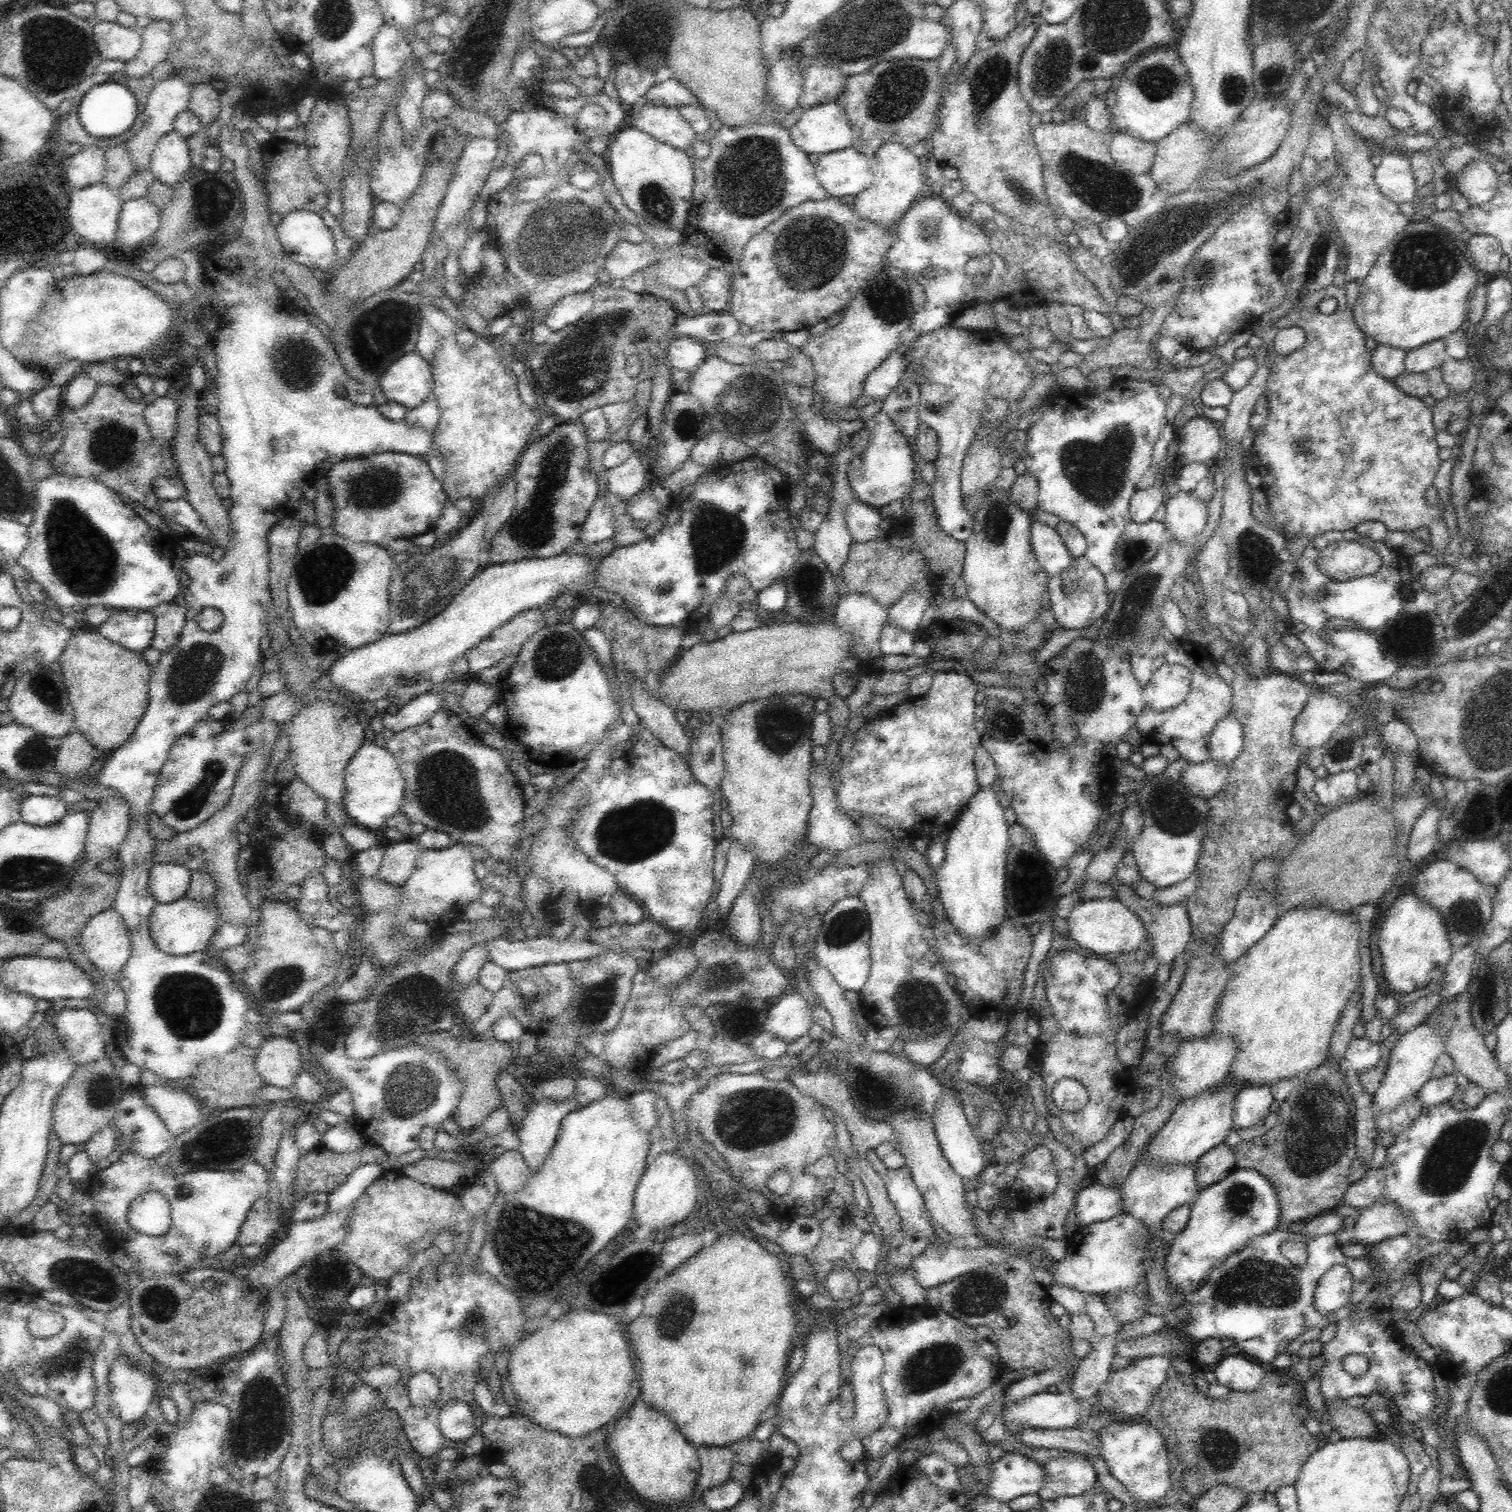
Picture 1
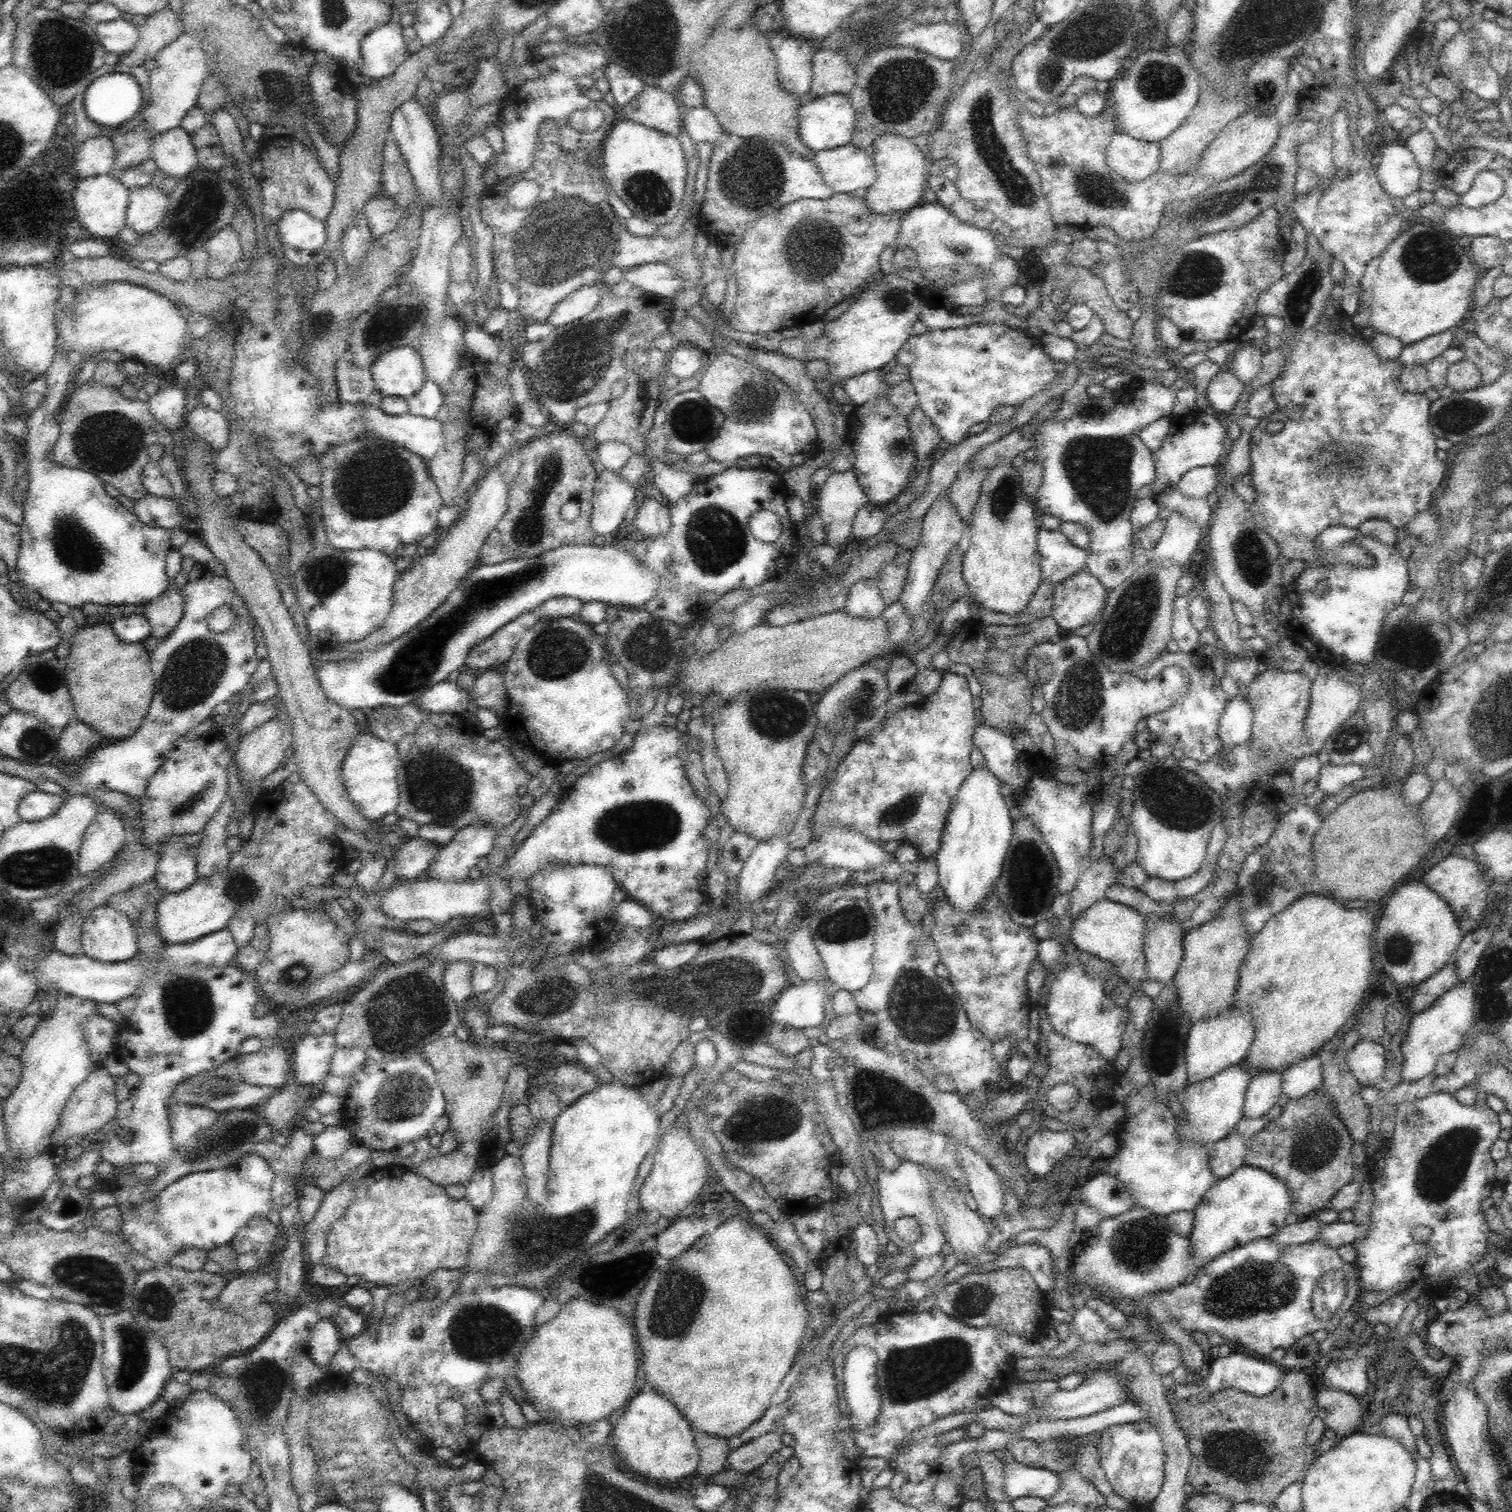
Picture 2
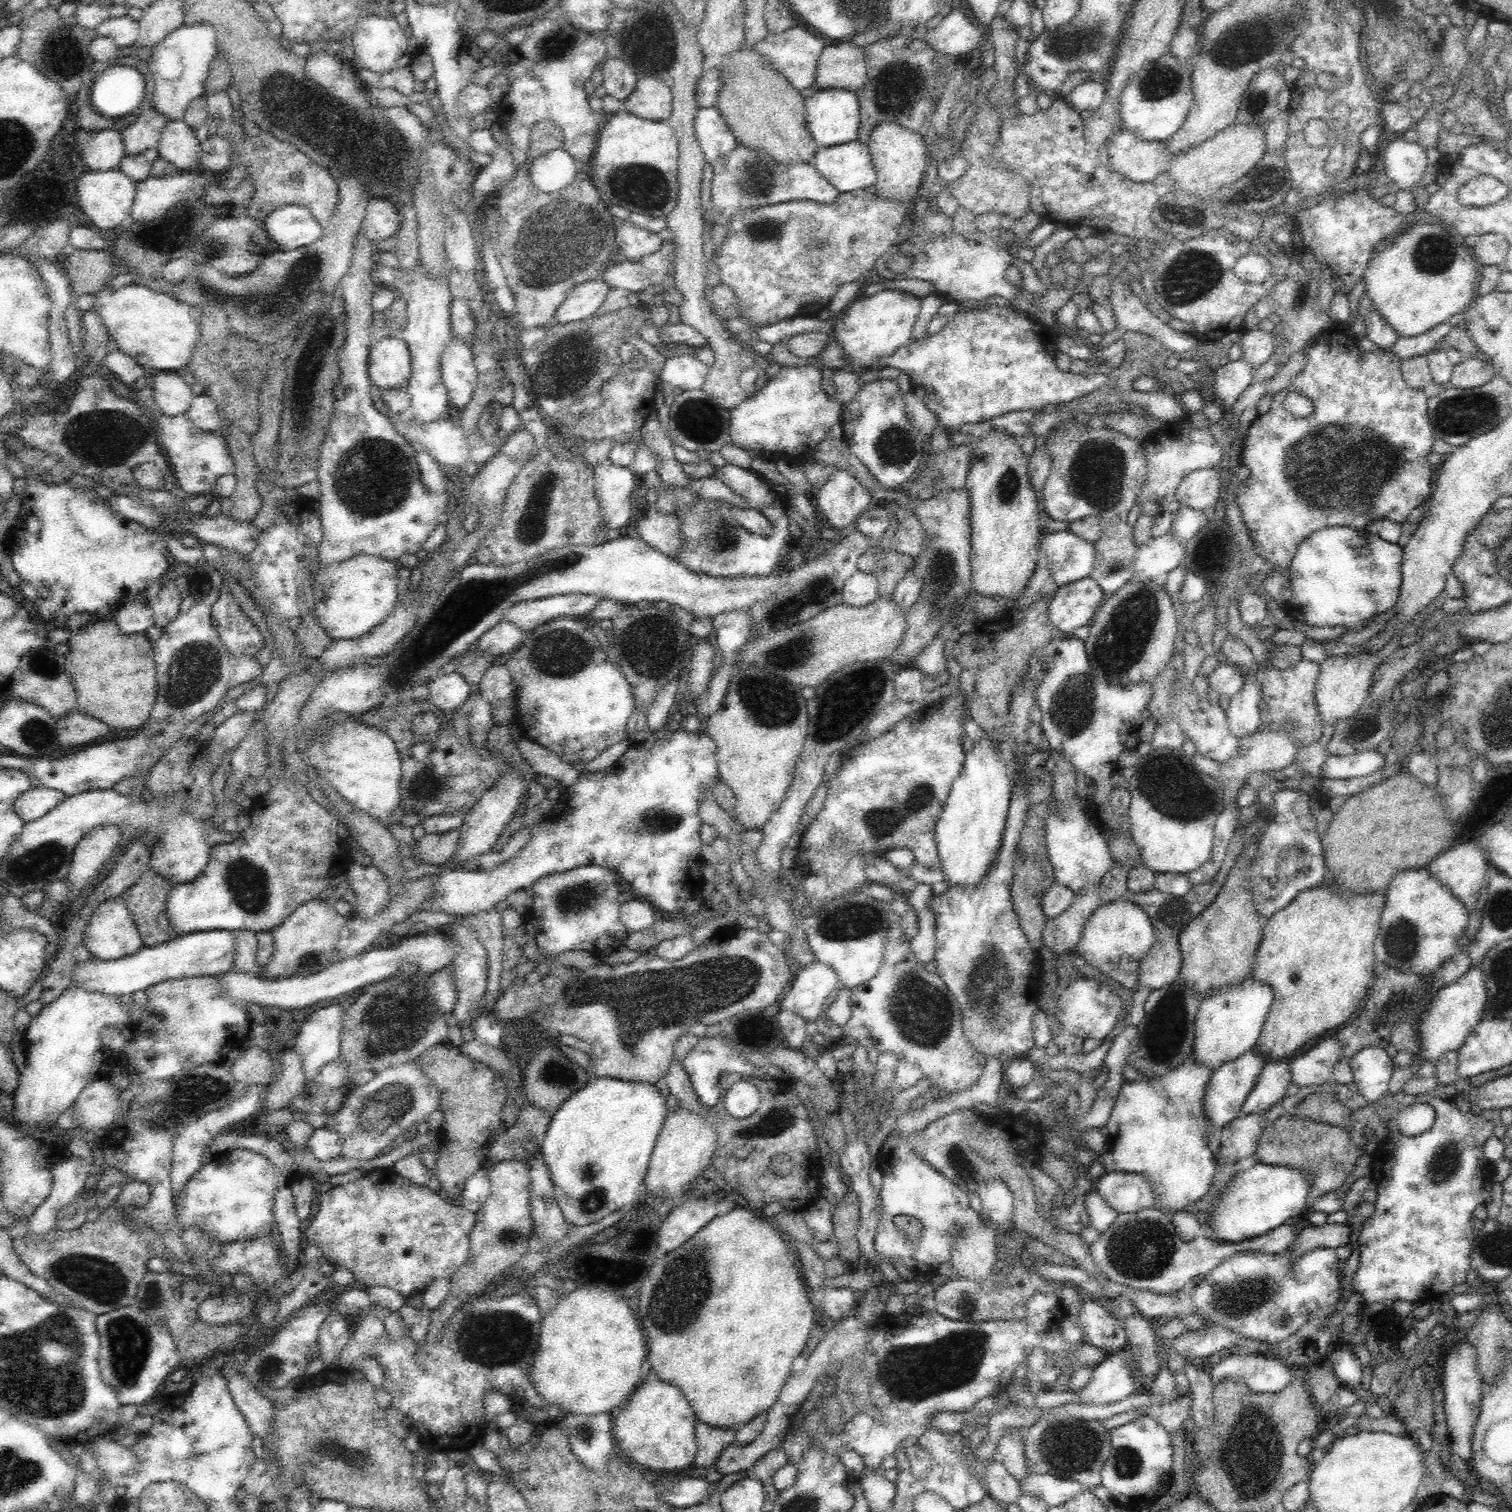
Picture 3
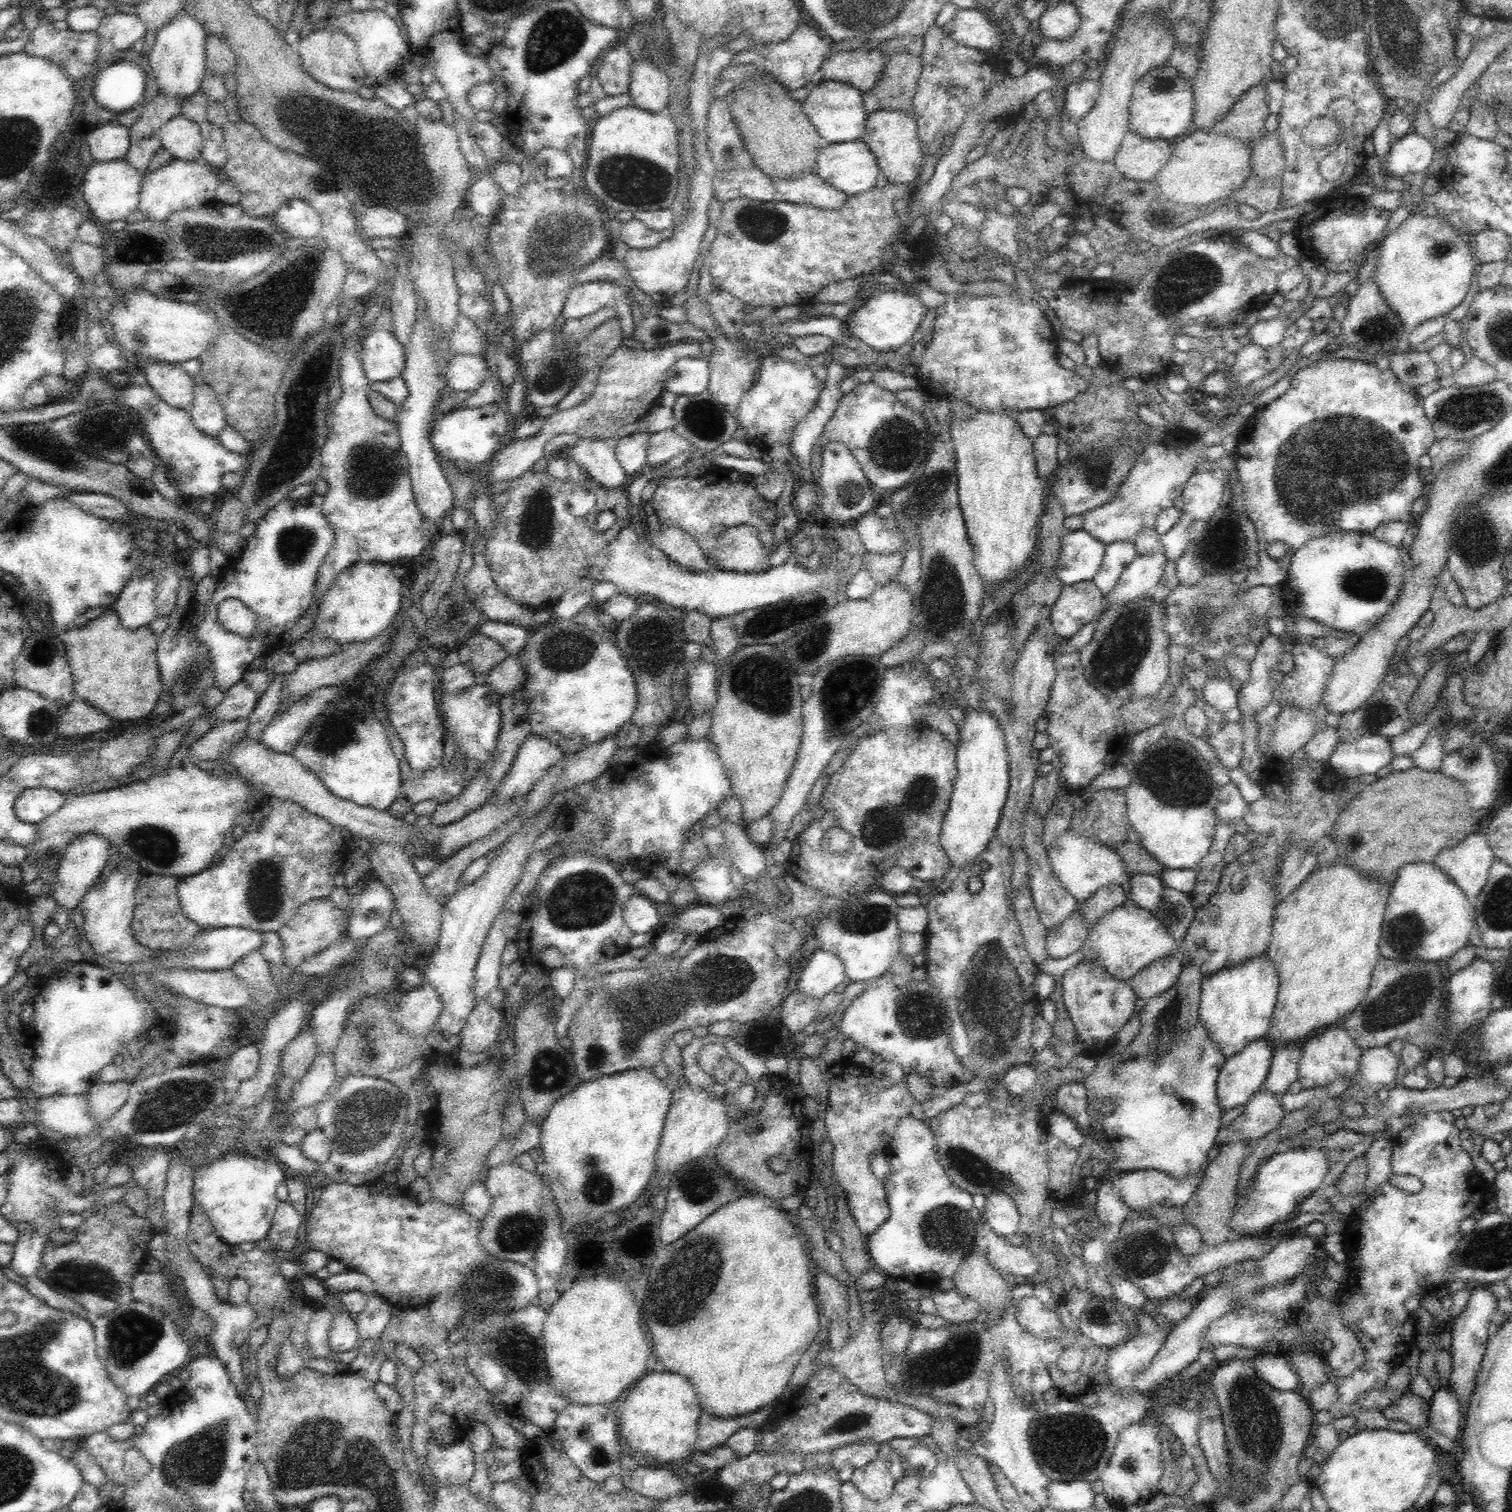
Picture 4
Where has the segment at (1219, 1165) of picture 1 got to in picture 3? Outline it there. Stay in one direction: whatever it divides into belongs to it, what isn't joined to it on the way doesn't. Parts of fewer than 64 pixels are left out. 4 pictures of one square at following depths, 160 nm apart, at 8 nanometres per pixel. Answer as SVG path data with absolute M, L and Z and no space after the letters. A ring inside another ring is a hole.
M1262 1113L1238 1117L1223 1126L1218 1132L1220 1149L1216 1155L1218 1163L1235 1165L1242 1158L1253 1157L1256 1152L1258 1136L1267 1122Z

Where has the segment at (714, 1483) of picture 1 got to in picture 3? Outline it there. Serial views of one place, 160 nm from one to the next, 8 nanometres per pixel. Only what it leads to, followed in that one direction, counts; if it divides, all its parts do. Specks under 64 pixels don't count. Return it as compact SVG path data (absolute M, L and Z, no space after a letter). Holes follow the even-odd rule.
M698 1421L695 1426L698 1450L693 1462L694 1466L701 1471L713 1468L717 1456L720 1456L724 1448L735 1441L734 1436L736 1436L735 1427L713 1427Z

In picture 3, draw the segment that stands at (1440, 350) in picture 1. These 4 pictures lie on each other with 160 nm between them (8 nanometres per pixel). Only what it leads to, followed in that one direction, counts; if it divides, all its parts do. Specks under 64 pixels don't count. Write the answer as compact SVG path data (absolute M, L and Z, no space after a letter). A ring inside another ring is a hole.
M1446 321L1418 334L1418 336L1399 336L1389 351L1399 356L1401 360L1418 355L1427 355L1429 352L1440 349L1444 336L1450 332L1452 327L1449 321Z

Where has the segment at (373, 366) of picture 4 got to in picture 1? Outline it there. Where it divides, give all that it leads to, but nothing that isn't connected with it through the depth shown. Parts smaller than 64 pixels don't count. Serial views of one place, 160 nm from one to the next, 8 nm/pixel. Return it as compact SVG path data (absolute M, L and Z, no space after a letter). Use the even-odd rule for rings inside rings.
M416 350L407 352L404 356L398 357L388 370L380 378L379 387L383 390L388 401L398 403L402 407L411 409L424 403L430 395L433 394L433 368L428 365L423 356L420 356Z

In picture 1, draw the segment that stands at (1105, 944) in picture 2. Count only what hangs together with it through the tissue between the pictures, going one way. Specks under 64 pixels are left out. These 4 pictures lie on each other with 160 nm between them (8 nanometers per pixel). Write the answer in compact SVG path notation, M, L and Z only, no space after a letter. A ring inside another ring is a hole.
M1106 896L1082 900L1076 904L1067 918L1069 936L1082 948L1088 948L1100 956L1114 955L1116 952L1136 950L1146 937L1143 922L1118 898Z

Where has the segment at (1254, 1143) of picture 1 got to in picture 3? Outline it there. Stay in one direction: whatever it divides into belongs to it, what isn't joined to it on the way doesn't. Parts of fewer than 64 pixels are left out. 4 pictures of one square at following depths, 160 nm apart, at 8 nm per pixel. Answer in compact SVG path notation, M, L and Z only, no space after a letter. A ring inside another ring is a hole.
M1293 1111L1264 1125L1253 1158L1258 1163L1292 1167L1308 1175L1311 1188L1307 1205L1313 1206L1324 1194L1341 1188L1363 1154L1364 1149L1352 1143L1348 1128L1297 1116Z

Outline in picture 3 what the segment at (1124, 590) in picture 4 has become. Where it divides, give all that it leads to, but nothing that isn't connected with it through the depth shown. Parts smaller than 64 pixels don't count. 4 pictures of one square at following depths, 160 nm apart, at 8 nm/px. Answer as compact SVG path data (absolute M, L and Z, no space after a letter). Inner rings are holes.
M1172 533L1150 537L1148 542L1137 545L1134 572L1138 580L1163 582L1164 576L1184 561L1185 543L1176 540Z

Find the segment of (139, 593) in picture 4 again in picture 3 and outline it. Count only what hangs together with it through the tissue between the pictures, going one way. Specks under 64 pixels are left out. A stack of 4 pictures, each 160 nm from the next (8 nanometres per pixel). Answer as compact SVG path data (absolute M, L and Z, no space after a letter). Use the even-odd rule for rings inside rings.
M138 598L125 603L114 617L120 632L125 635L139 635L154 625L153 612L148 603L140 602Z

